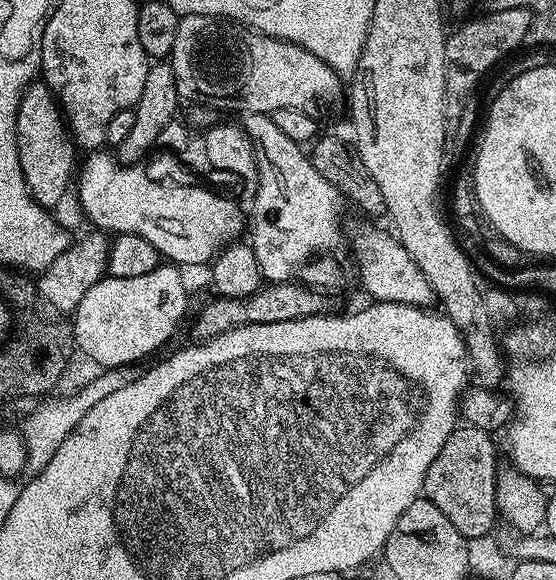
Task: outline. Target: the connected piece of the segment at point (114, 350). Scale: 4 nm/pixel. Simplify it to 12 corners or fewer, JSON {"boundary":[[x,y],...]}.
{"boundary":[[184,272],[104,277],[73,312],[99,369],[163,347],[187,311]]}

